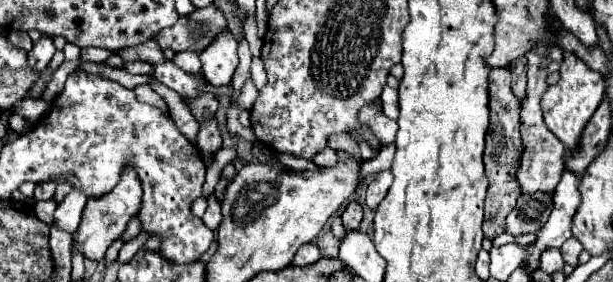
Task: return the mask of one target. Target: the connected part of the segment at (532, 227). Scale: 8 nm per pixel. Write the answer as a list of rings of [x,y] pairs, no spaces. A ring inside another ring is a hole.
[[[535,193],[535,195],[521,195],[517,199],[515,209],[507,215],[505,233],[519,237],[525,233],[535,233],[547,221],[551,213],[551,195]]]

